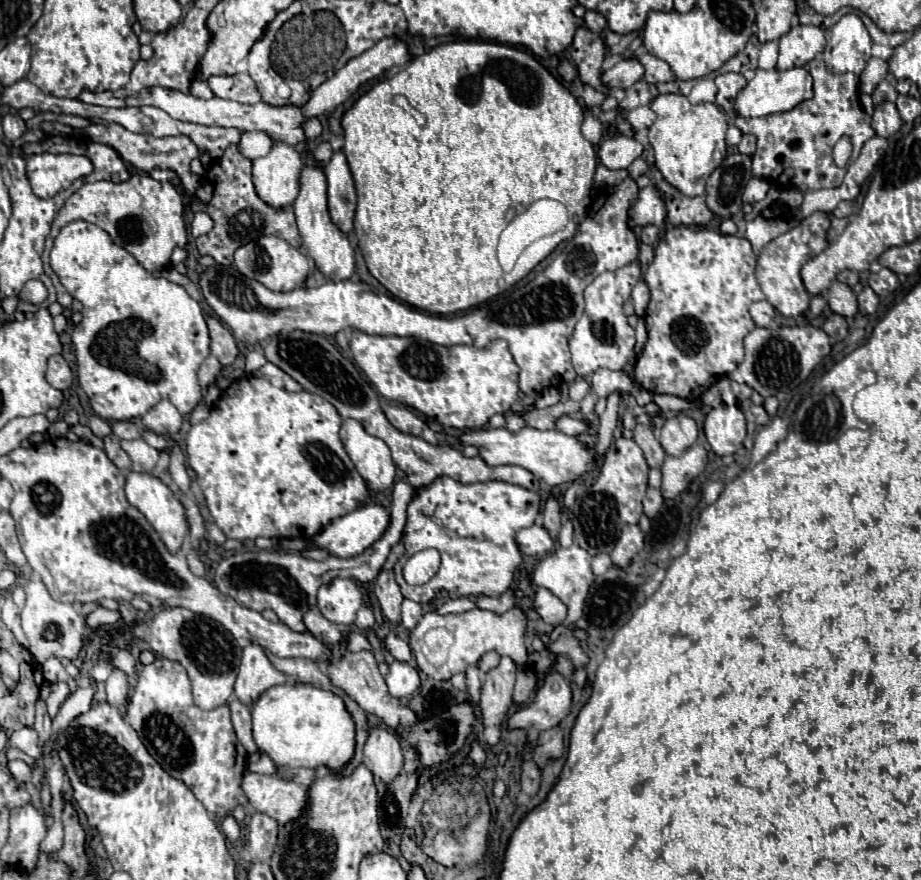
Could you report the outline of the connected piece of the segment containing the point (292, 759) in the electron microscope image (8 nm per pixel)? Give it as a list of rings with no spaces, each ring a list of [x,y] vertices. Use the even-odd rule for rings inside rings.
[[[282,684],[266,690],[258,704],[252,706],[252,732],[258,748],[268,754],[276,766],[288,766],[288,768],[320,768],[326,766],[332,772],[342,772],[346,764],[354,758],[356,748],[356,726],[352,720],[352,714],[348,712],[344,700],[328,690],[316,688],[312,684]]]

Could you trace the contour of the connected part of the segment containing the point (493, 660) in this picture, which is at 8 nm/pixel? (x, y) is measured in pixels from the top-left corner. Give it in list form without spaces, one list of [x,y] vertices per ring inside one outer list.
[[[496,651],[487,652],[480,660],[480,670],[487,673],[498,666],[500,659],[501,656]]]

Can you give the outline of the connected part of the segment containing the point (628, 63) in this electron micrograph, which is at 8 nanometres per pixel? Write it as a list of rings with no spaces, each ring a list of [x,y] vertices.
[[[622,58],[616,66],[612,66],[610,70],[606,70],[602,74],[602,82],[610,88],[620,88],[628,90],[634,82],[644,78],[644,66],[640,64],[638,58]]]

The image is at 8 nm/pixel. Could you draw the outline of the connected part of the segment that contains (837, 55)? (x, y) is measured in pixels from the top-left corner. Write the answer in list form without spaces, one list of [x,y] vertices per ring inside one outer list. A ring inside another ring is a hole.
[[[856,14],[842,16],[822,52],[826,68],[834,74],[852,72],[860,76],[866,62],[872,58],[872,38]]]

